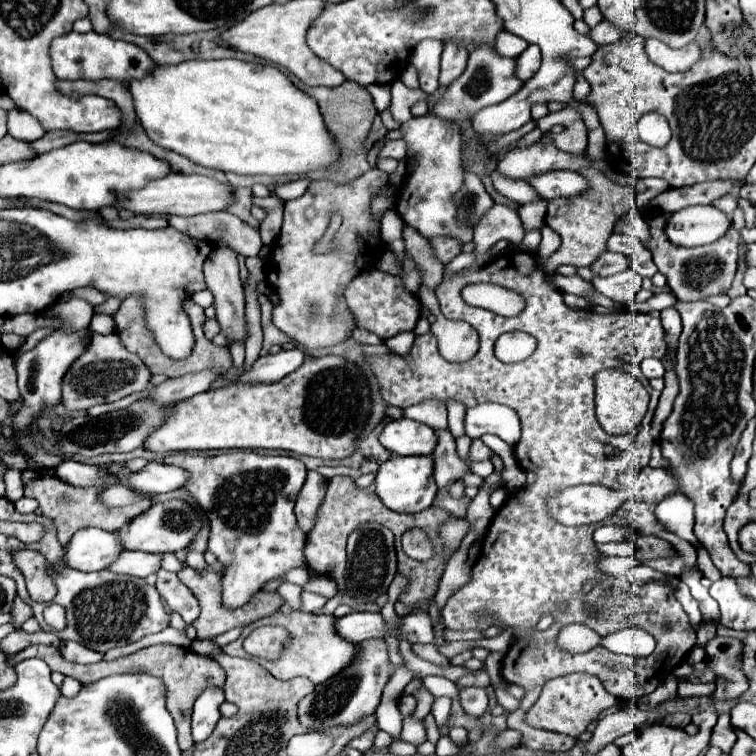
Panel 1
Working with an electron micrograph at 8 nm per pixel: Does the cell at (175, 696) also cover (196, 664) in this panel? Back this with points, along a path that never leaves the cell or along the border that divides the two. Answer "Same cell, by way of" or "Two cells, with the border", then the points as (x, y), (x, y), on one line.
Same cell, by way of (192, 682)

